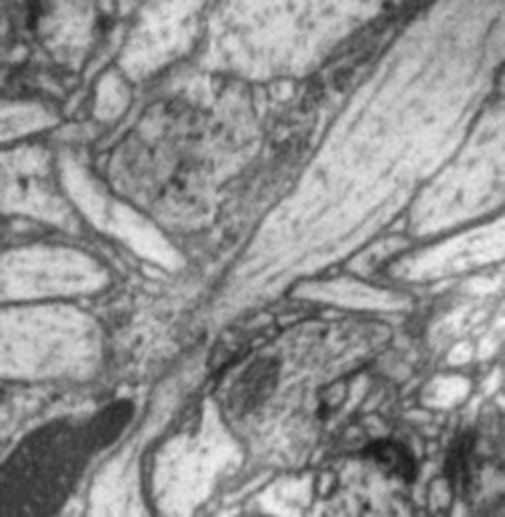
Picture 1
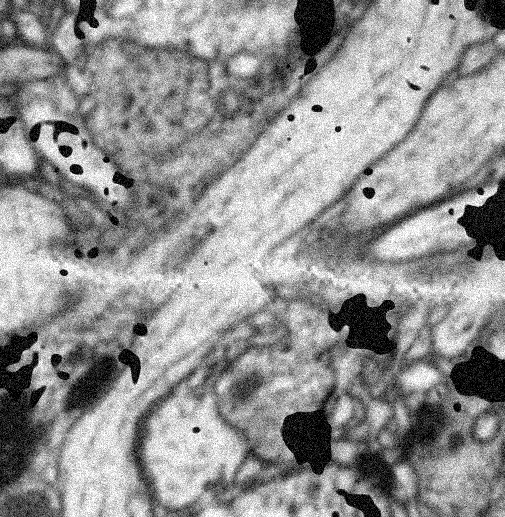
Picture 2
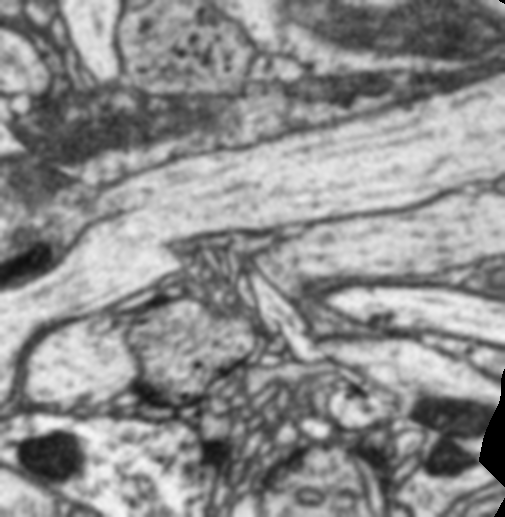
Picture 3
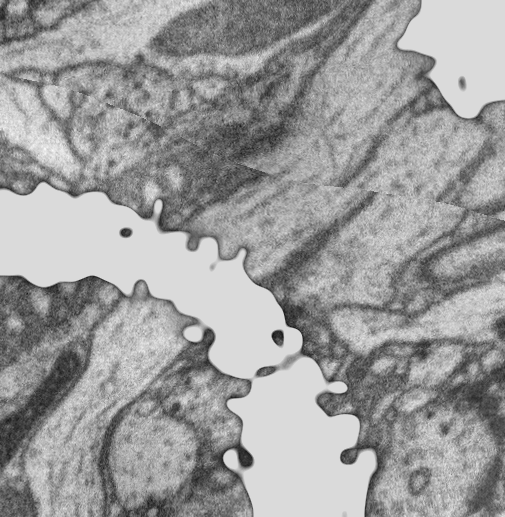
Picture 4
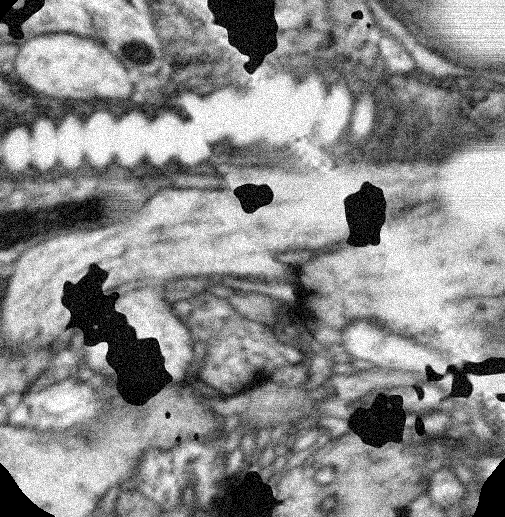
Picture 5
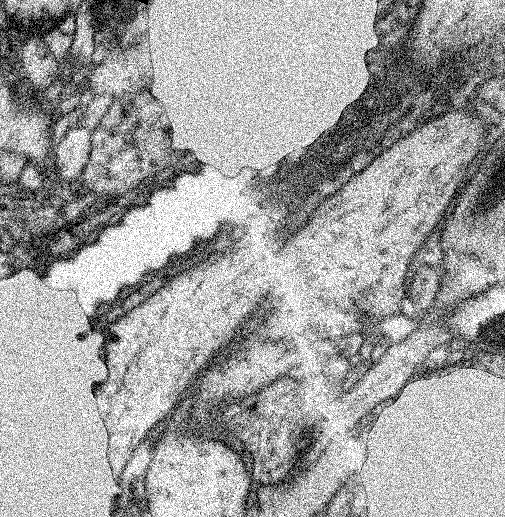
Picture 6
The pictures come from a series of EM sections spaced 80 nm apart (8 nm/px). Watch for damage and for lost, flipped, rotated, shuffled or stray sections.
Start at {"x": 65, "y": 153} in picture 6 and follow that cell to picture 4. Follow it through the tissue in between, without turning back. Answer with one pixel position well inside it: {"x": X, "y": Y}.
{"x": 57, "y": 94}

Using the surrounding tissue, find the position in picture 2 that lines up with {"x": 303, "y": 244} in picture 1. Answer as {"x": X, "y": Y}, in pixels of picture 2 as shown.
{"x": 248, "y": 218}

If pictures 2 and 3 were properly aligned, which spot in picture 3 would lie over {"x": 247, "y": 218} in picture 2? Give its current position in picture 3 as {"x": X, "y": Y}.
{"x": 231, "y": 193}

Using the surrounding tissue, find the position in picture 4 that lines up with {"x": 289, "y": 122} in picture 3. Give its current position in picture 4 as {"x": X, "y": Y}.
{"x": 232, "y": 134}

